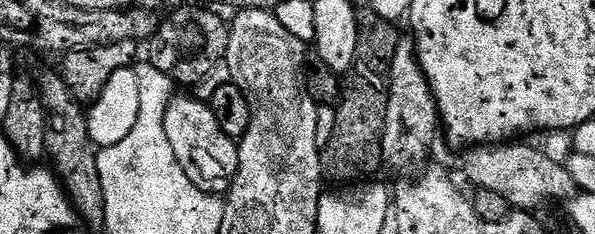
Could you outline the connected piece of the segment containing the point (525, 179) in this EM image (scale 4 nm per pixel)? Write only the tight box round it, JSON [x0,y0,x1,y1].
[464,144,578,212]

